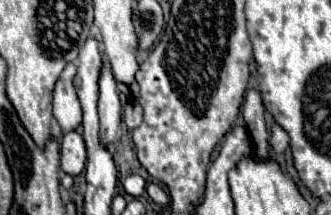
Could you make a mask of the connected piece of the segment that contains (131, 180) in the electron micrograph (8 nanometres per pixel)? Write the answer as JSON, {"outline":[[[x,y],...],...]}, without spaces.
{"outline":[[[128,175],[128,177],[124,179],[124,189],[126,189],[126,193],[132,195],[132,197],[142,195],[142,193],[144,193],[144,187],[146,187],[146,181],[144,181],[140,175]]]}

